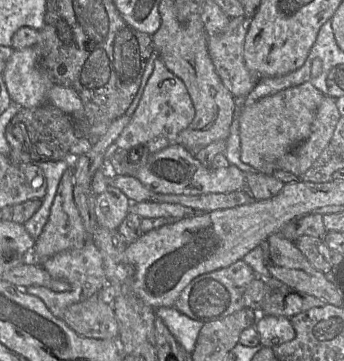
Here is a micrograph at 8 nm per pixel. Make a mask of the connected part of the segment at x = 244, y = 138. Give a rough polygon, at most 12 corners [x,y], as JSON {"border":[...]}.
{"border":[[305,82],[241,102],[242,162],[273,174],[324,96]]}

